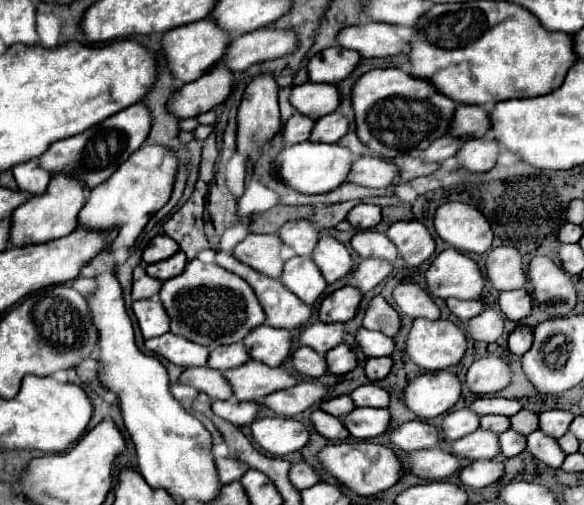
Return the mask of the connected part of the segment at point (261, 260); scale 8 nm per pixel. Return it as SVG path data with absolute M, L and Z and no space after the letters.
M250 233L242 243L238 243L232 251L236 259L242 263L254 267L256 271L278 279L284 267L284 261L280 257L282 239L278 235L254 235Z

